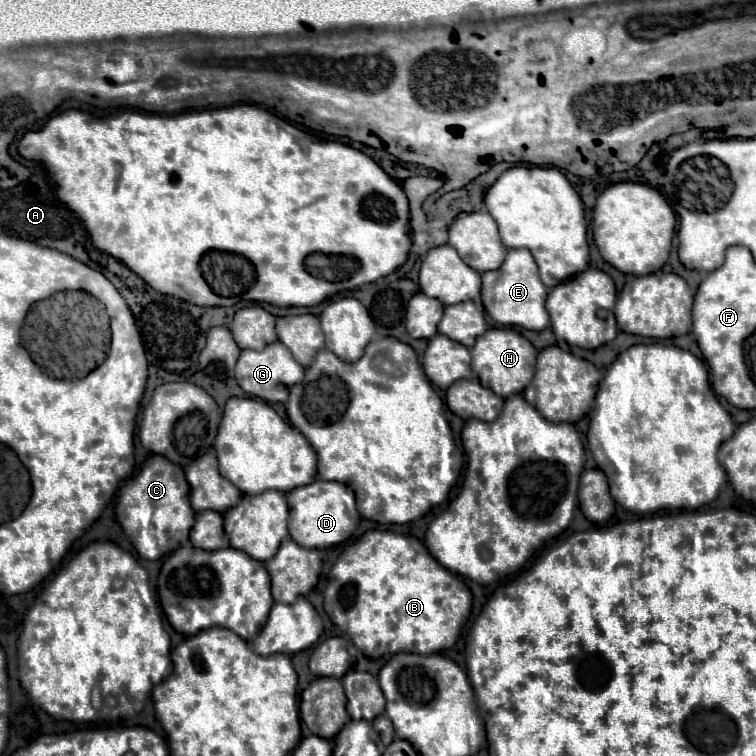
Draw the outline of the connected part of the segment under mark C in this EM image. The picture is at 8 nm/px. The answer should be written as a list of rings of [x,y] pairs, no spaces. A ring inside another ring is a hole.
[[[150,456],[138,476],[128,480],[118,494],[116,518],[136,552],[146,560],[158,560],[188,540],[194,524],[194,510],[188,500],[188,482],[184,470],[166,456]],[[154,518],[154,520],[152,520]]]

